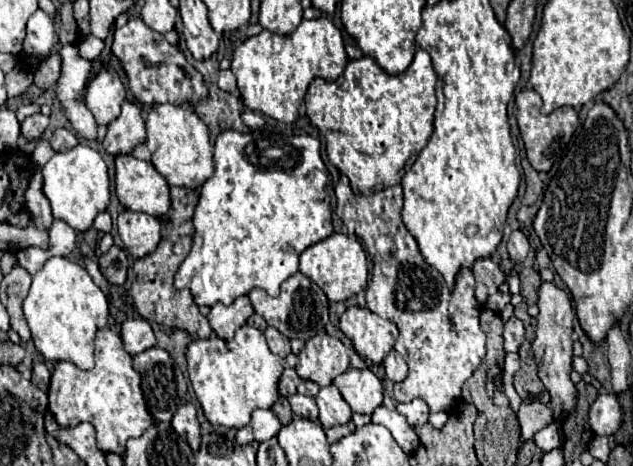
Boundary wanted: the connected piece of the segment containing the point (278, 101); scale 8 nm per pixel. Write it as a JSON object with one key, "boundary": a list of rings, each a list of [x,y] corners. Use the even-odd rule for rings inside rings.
{"boundary":[[[303,19],[301,25],[291,35],[277,35],[271,31],[261,31],[241,43],[231,61],[231,71],[237,77],[237,87],[245,107],[261,111],[283,123],[293,123],[299,115],[299,107],[307,93],[309,83],[315,77],[335,81],[347,65],[347,53],[341,31],[331,19]]]}

